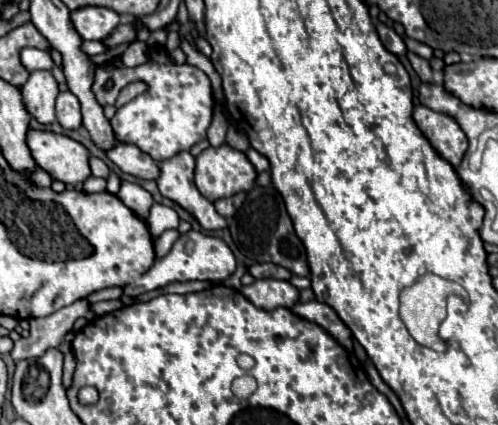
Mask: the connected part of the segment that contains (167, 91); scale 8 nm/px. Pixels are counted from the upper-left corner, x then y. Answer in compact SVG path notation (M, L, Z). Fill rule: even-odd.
M154 46L150 48L150 62L142 66L98 66L92 90L102 106L116 104L120 90L134 80L144 80L150 88L116 110L110 124L118 140L138 146L144 154L152 156L154 162L160 162L182 150L190 150L196 142L206 138L206 130L212 122L212 86L210 78L202 70L188 64L172 64L168 52ZM108 80L112 80L112 88L106 88Z

